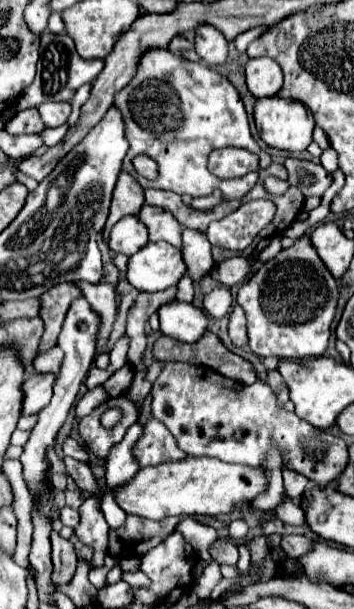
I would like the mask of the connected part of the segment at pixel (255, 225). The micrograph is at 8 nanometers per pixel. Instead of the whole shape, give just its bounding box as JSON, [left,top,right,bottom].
[207,199,275,251]

